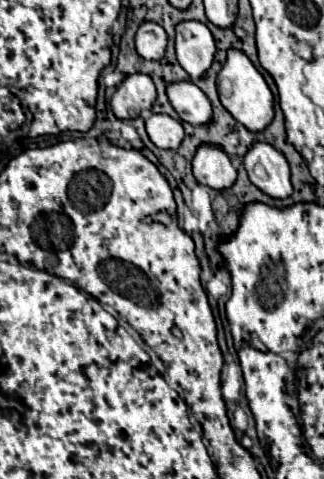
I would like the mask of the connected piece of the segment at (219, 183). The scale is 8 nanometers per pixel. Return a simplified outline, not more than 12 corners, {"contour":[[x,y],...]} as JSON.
{"contour":[[202,144],[192,166],[214,190],[236,182],[236,168],[220,148]]}

